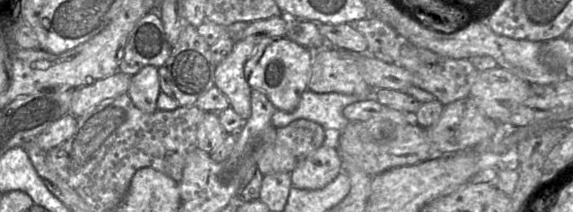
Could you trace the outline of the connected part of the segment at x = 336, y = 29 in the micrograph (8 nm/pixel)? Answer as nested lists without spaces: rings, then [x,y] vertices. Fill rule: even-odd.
[[[318,23],[318,29],[332,47],[352,53],[368,53],[366,38],[353,27],[353,24]]]

